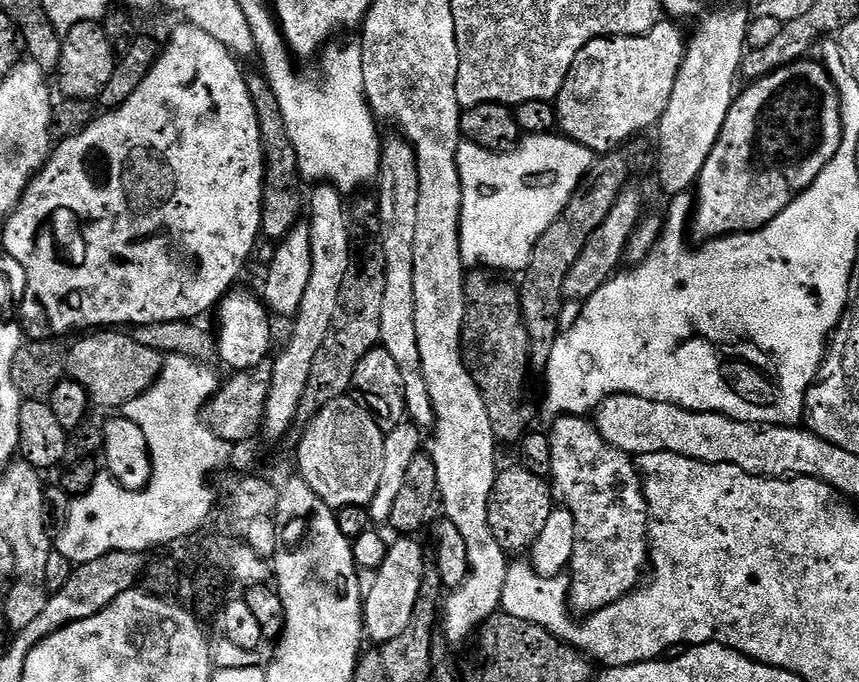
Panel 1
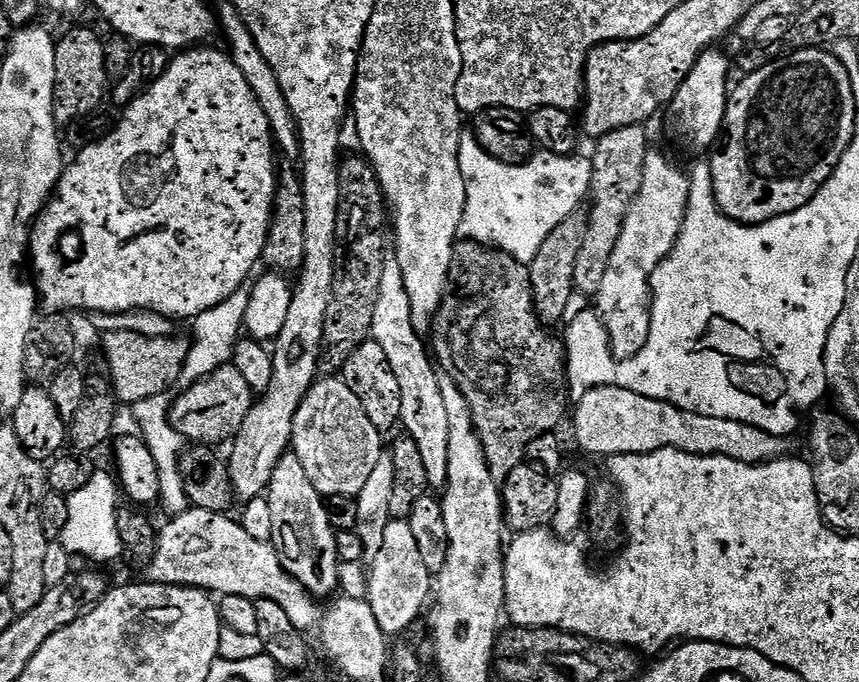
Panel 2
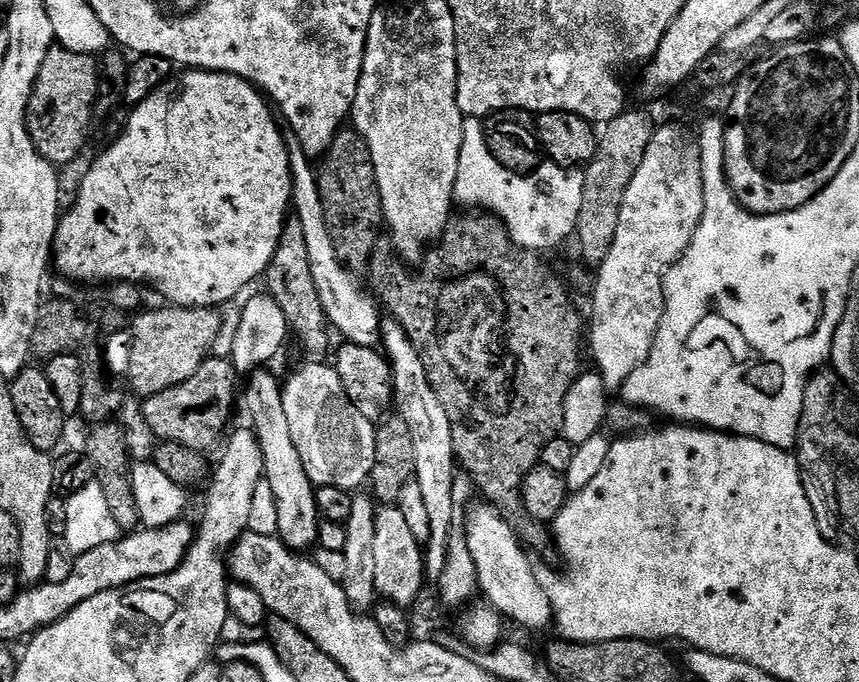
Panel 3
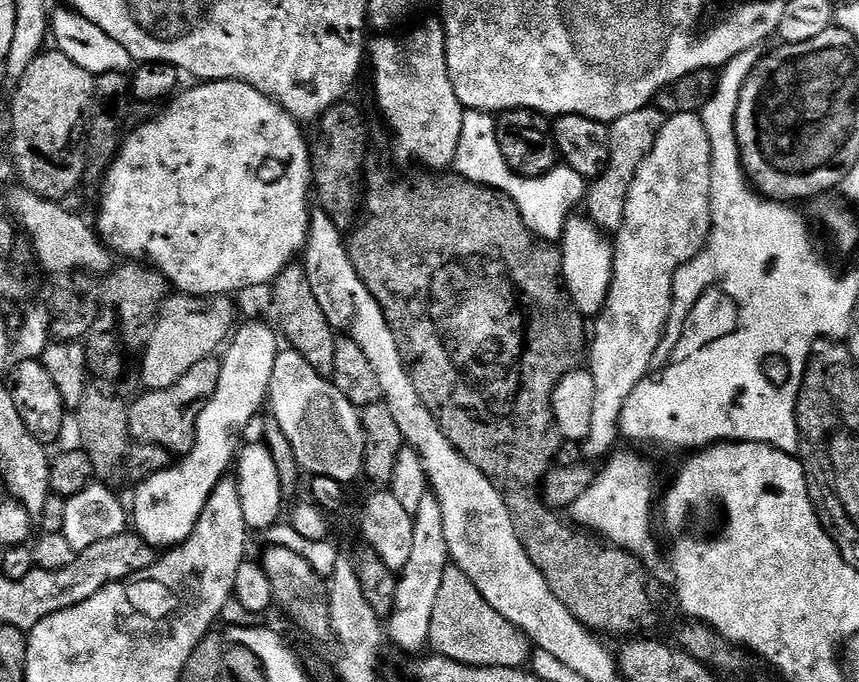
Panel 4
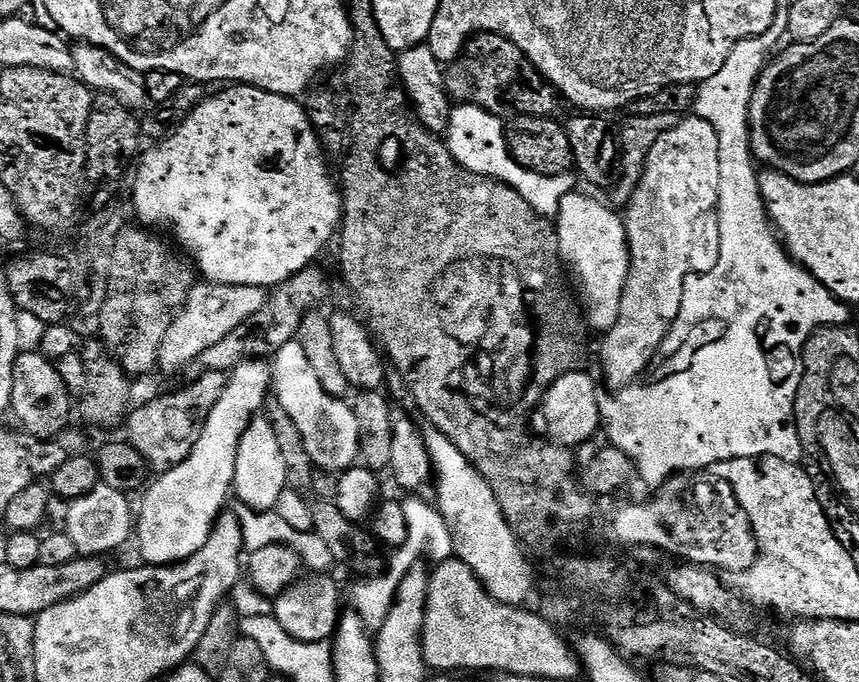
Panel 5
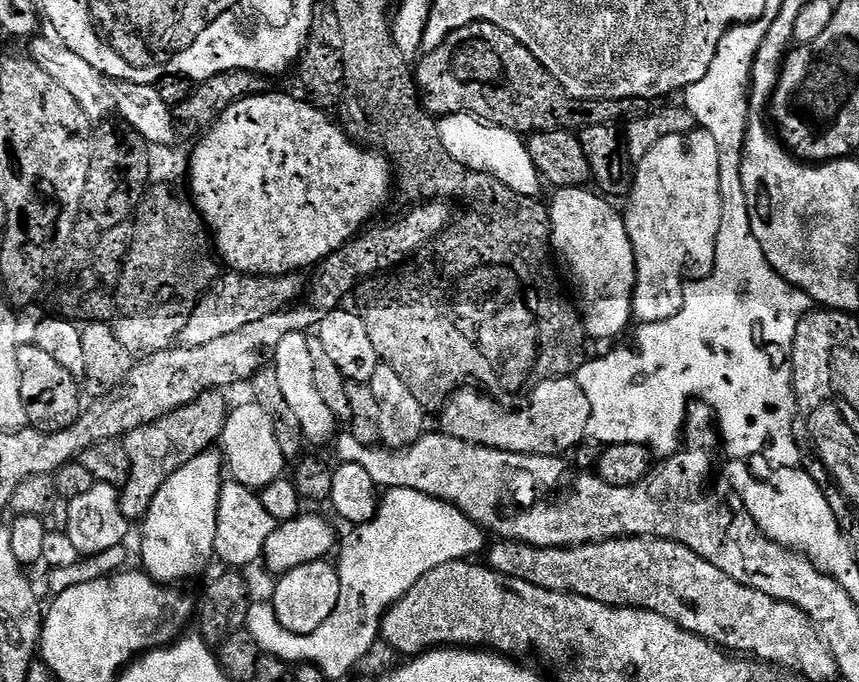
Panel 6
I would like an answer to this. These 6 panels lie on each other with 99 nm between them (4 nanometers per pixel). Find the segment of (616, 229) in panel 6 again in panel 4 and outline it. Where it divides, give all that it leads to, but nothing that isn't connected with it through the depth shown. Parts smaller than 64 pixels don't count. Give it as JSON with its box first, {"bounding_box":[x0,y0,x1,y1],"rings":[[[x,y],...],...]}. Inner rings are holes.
{"bounding_box":[562,214,614,318],"rings":[[[584,214],[568,216],[568,225],[562,230],[562,276],[564,287],[572,295],[574,306],[586,318],[599,316],[606,306],[614,274],[614,256],[613,241],[595,220]]]}

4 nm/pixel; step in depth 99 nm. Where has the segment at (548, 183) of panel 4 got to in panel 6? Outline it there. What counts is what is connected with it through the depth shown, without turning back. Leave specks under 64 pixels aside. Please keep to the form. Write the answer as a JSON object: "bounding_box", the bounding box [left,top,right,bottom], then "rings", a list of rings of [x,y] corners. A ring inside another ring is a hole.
{"bounding_box":[439,116,542,196],"rings":[[[446,116],[439,121],[439,126],[446,154],[462,162],[462,166],[466,166],[470,172],[484,172],[523,196],[541,195],[542,181],[521,133],[500,128],[497,124],[485,124],[474,116]]]}

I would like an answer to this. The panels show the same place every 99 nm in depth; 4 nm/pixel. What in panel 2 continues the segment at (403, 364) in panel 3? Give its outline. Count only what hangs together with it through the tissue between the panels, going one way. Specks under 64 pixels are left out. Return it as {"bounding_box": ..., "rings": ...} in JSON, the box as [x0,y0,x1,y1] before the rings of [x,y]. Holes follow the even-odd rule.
{"bounding_box":[371,266,450,489],"rings":[[[396,266],[385,267],[382,286],[378,294],[378,302],[372,319],[371,339],[386,350],[386,358],[390,362],[390,370],[394,370],[394,378],[398,378],[398,386],[402,394],[402,428],[418,446],[418,454],[422,454],[422,464],[426,466],[428,483],[434,489],[443,489],[447,483],[447,450],[450,443],[450,405],[444,401],[444,392],[440,389],[440,380],[432,369],[432,360],[420,341],[416,321],[412,315],[412,303],[408,291],[404,288],[404,277]]]}

